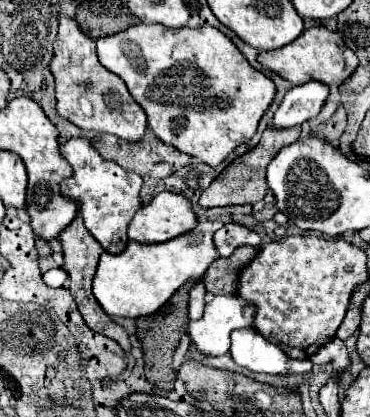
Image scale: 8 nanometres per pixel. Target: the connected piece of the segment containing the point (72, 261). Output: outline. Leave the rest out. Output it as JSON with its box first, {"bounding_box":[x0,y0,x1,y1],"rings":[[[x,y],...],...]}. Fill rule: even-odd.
{"bounding_box":[60,214,130,352],"rings":[[[78,214],[76,220],[60,234],[60,242],[62,242],[62,248],[64,248],[64,270],[68,272],[68,278],[70,278],[70,288],[68,288],[68,290],[72,292],[72,296],[74,296],[74,300],[76,300],[76,304],[78,304],[78,310],[80,310],[84,322],[88,324],[90,330],[94,330],[94,332],[98,332],[98,334],[104,334],[104,336],[108,336],[108,338],[112,338],[112,340],[116,340],[126,352],[130,352],[130,340],[128,340],[126,330],[124,330],[120,324],[116,324],[116,322],[112,322],[112,320],[108,318],[108,314],[100,308],[100,304],[96,302],[96,298],[94,298],[94,294],[92,294],[92,278],[94,278],[94,272],[96,272],[96,266],[98,266],[98,258],[100,258],[100,254],[102,254],[104,250],[102,250],[102,246],[92,238],[92,234],[88,234],[88,230],[84,228],[84,222],[82,222],[80,214]]]}

